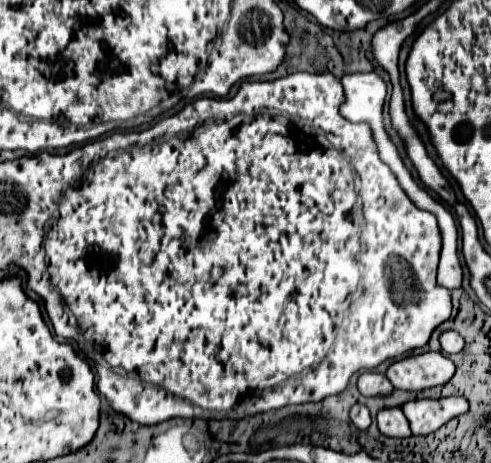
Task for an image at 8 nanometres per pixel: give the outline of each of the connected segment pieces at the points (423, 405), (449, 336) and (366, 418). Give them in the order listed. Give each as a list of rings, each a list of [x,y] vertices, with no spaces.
[[[440,398],[440,400],[414,400],[402,406],[414,436],[428,436],[454,416],[468,412],[466,398]]]
[[[448,330],[448,332],[444,332],[442,336],[440,336],[440,346],[442,346],[442,350],[446,352],[446,354],[458,354],[458,352],[462,352],[462,348],[464,348],[464,338],[458,334],[458,332],[452,332],[452,330]]]
[[[362,404],[352,406],[352,410],[350,410],[350,420],[352,420],[352,424],[354,424],[358,430],[366,430],[366,428],[372,424],[372,418],[370,418],[368,408],[362,406]]]

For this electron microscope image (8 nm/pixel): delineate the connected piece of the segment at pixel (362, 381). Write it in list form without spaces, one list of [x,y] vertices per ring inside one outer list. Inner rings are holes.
[[[366,372],[358,378],[358,390],[364,396],[390,396],[394,392],[394,386],[384,374]]]

